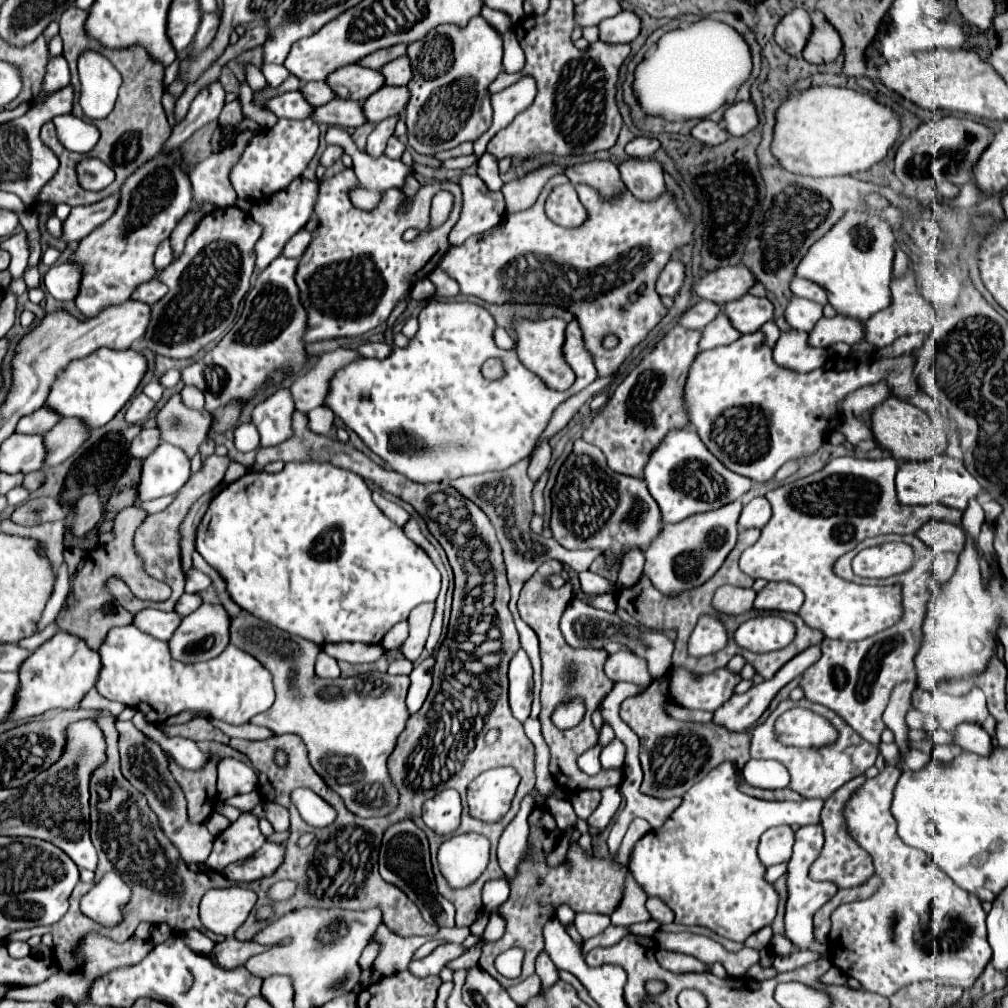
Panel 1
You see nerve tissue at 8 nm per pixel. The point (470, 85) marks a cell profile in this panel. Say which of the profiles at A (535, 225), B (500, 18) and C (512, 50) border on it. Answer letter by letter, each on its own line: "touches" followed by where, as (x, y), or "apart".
A: apart
B: touches (490, 24)
C: touches (502, 52)

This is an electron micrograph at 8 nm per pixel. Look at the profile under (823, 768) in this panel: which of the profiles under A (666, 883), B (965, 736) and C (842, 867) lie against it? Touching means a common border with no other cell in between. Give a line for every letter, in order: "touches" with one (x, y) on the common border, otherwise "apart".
A: touches (814, 798)
B: apart
C: touches (843, 785)

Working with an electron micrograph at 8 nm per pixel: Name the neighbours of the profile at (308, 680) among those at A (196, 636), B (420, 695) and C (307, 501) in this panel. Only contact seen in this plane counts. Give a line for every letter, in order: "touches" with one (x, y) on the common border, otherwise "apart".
A: touches (230, 620)
B: touches (408, 690)
C: touches (261, 618)

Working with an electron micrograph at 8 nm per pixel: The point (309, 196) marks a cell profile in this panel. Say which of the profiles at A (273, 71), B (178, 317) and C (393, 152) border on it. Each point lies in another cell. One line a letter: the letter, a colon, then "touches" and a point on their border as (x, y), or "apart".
A: apart
B: touches (257, 240)
C: apart

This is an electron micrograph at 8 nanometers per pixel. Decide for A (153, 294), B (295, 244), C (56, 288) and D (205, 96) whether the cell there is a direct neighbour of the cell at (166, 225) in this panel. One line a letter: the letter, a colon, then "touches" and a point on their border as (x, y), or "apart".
A: touches (141, 284)
B: apart
C: touches (80, 279)
D: touches (170, 150)

